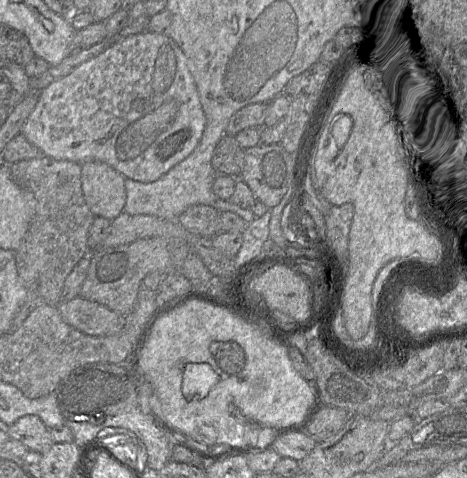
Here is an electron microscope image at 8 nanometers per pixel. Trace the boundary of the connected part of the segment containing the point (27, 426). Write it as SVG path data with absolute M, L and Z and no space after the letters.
M25 415L9 426L11 439L19 440L30 451L44 452L53 444L49 428L36 415Z

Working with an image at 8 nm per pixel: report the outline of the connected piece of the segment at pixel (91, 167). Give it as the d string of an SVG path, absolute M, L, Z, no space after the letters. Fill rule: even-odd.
M98 161L82 164L82 190L95 218L113 221L124 212L125 178L108 164Z

